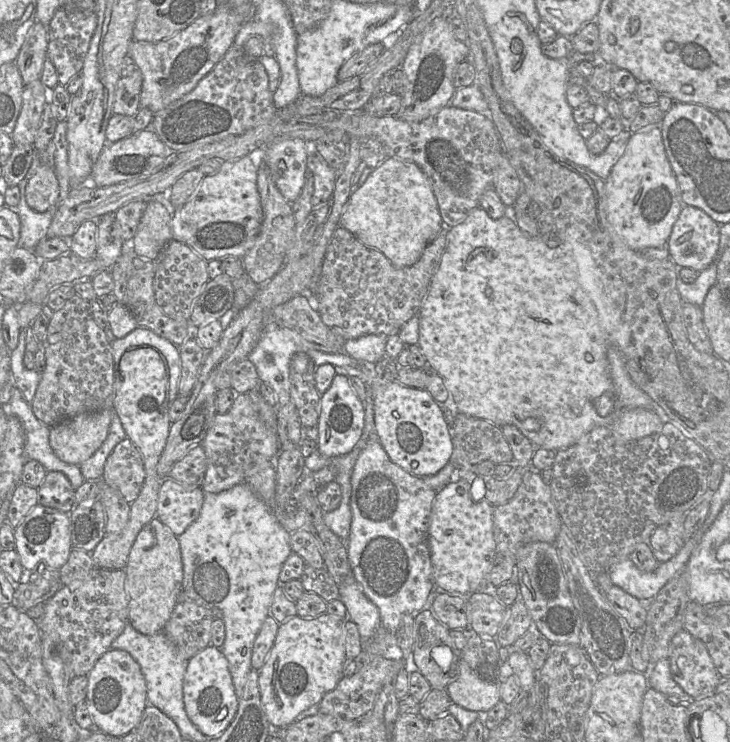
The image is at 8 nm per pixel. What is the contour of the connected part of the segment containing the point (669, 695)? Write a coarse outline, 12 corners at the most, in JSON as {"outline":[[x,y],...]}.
{"outline":[[668,658],[656,663],[648,684],[672,704],[695,700],[674,681]]}

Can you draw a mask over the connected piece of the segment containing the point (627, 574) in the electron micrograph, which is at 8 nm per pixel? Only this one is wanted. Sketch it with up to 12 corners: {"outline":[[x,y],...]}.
{"outline":[[689,538],[652,572],[627,558],[608,574],[615,586],[648,603],[685,568]]}

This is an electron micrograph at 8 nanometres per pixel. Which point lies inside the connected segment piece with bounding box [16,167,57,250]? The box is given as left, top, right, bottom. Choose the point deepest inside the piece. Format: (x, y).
(34, 225)

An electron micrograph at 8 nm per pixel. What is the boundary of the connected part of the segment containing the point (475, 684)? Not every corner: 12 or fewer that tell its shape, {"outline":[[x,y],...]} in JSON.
{"outline":[[459,659],[445,688],[453,703],[487,712],[500,699],[489,682]]}

